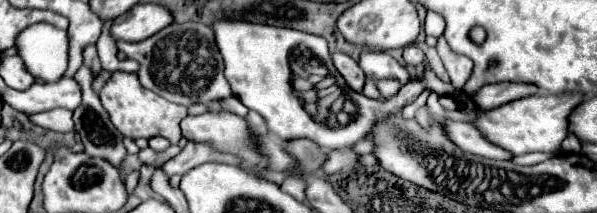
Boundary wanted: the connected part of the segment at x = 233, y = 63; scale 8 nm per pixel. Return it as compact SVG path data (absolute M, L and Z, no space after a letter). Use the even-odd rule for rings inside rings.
M218 20L212 28L234 96L246 108L258 112L266 120L268 130L282 140L310 138L328 150L350 148L358 140L364 140L378 120L386 118L390 112L402 110L424 90L432 90L438 95L457 92L451 83L441 81L430 66L424 66L424 78L410 80L394 98L370 100L348 88L332 64L328 42L322 36L292 28L248 24L244 20ZM336 98L350 98L354 112L350 112L348 124L336 124Z

